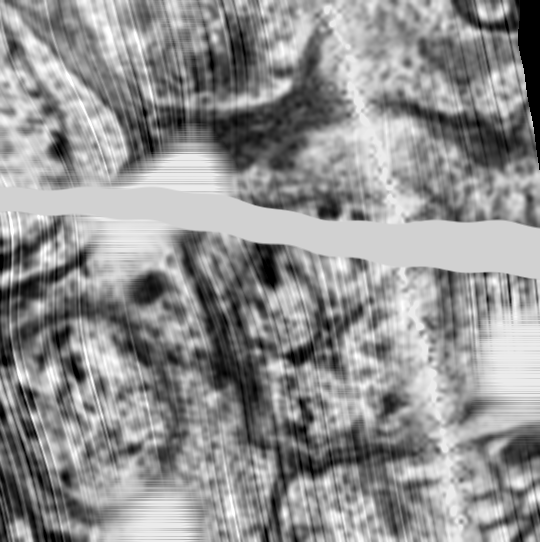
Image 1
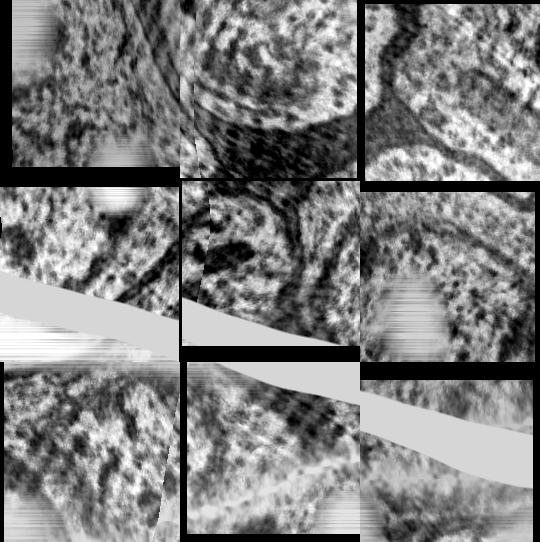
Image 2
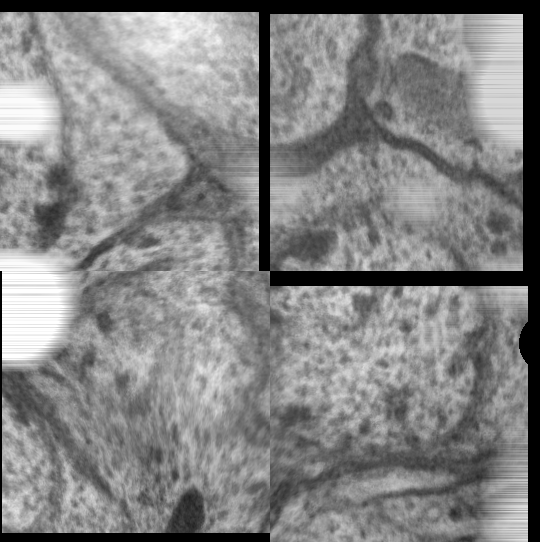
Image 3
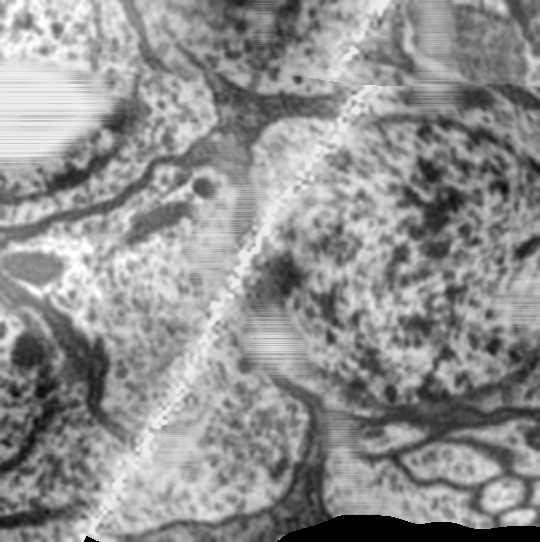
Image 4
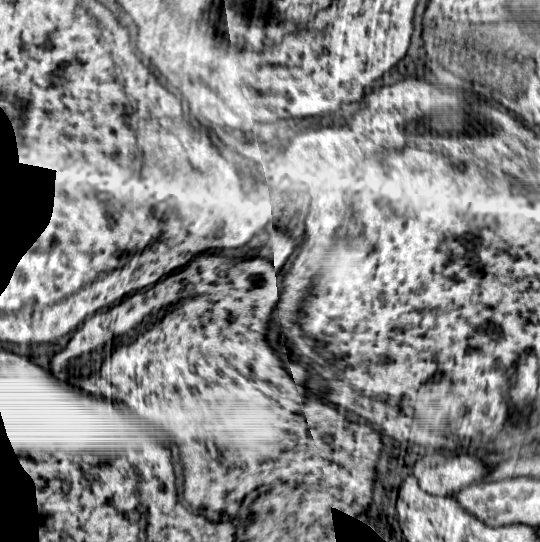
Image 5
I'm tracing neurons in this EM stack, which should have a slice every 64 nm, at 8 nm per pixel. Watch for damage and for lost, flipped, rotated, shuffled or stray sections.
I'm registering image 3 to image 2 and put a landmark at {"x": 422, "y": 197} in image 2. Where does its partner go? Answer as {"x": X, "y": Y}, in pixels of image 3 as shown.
{"x": 381, "y": 186}

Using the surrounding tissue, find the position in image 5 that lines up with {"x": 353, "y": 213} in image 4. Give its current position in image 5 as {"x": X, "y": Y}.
{"x": 404, "y": 261}

